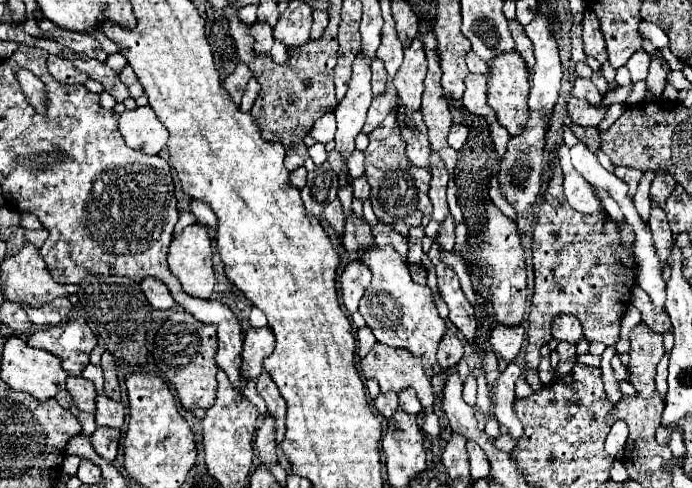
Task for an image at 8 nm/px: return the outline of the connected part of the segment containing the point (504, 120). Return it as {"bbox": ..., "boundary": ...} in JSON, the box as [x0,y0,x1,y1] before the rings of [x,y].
{"bbox":[488,51,530,135],"boundary":[[[508,51],[496,55],[492,61],[488,61],[490,73],[488,73],[488,105],[494,109],[496,119],[500,125],[508,129],[510,135],[522,133],[526,121],[528,121],[528,91],[530,91],[530,75],[526,69],[524,59],[518,51]]]}

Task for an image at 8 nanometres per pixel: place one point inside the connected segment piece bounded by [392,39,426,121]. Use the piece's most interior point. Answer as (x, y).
(409, 81)

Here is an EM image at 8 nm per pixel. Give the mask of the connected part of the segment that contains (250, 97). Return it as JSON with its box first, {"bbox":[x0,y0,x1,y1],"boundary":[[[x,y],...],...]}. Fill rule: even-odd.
{"bbox":[240,79,260,111],"boundary":[[[250,79],[248,87],[246,87],[246,91],[244,91],[244,97],[242,97],[242,105],[240,105],[240,109],[242,109],[242,111],[248,111],[248,109],[252,107],[252,103],[254,103],[254,99],[256,99],[258,91],[260,91],[260,85],[258,85],[258,81]]]}

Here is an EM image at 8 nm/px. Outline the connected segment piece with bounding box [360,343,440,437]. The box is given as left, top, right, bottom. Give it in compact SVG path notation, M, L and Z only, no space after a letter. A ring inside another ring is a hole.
M376 343L372 347L372 351L360 361L360 367L362 367L362 373L366 379L378 379L380 383L380 391L386 393L386 391L400 391L400 389L406 389L406 387L412 387L416 389L418 393L418 399L424 407L424 413L426 413L426 421L422 425L422 429L432 435L432 437L438 437L440 435L440 425L438 425L438 417L434 415L432 411L432 403L434 403L434 397L432 397L432 385L430 385L430 379L424 375L424 369L422 369L422 361L418 361L418 357L414 357L408 349L394 349L394 347L386 347L382 343Z

